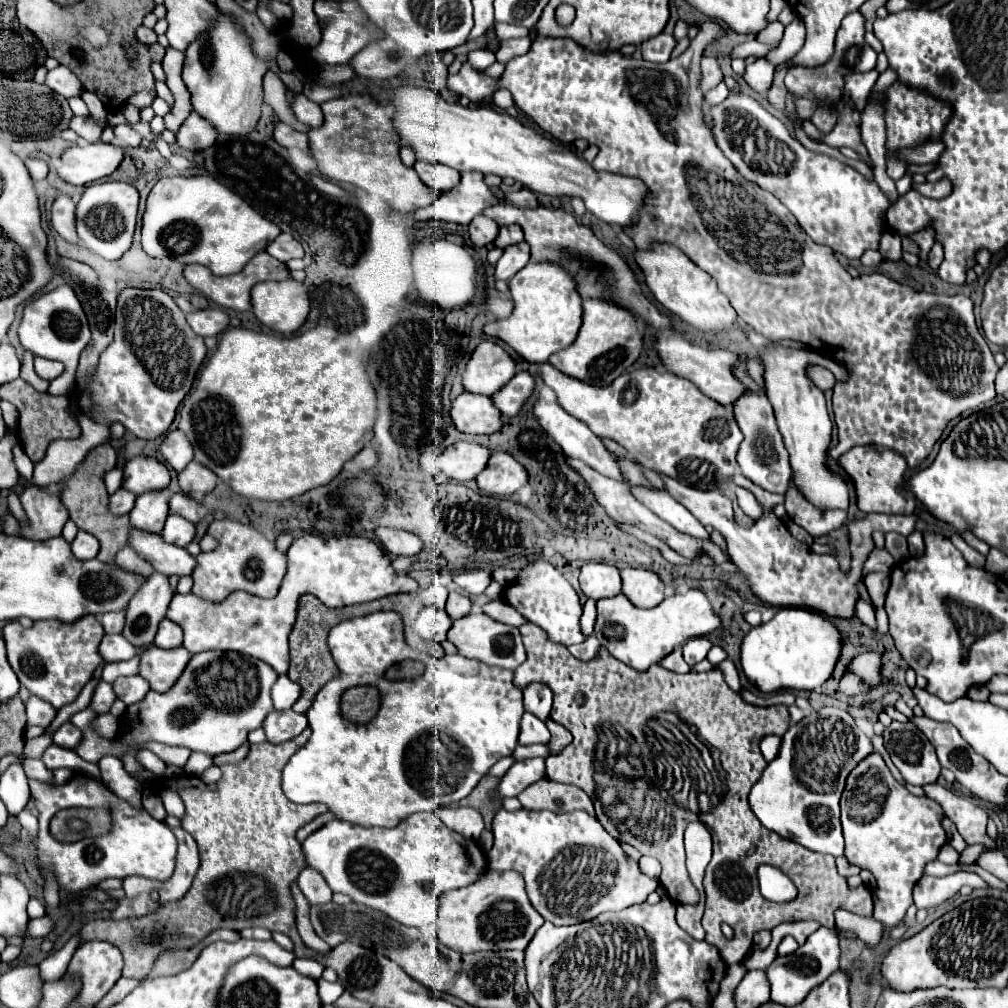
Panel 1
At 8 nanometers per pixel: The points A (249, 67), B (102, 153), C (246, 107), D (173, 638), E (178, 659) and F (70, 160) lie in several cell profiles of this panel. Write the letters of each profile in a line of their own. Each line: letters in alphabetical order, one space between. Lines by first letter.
A C
B F
D
E

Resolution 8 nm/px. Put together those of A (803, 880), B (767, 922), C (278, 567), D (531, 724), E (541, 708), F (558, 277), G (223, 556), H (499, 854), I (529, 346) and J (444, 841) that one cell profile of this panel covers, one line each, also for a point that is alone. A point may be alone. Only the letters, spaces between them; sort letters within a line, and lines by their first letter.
A B
C G
D
E
F I
H
J

